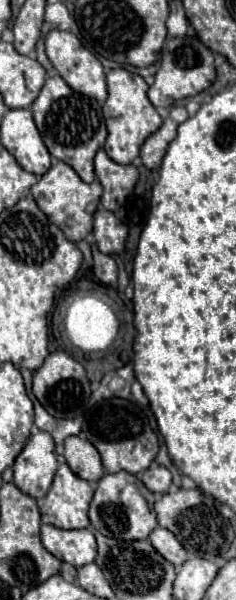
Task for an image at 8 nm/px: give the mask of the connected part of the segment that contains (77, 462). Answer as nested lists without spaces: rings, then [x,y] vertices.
[[[68,436],[64,440],[64,458],[70,470],[88,482],[96,482],[104,476],[104,466],[98,450],[84,438]]]

